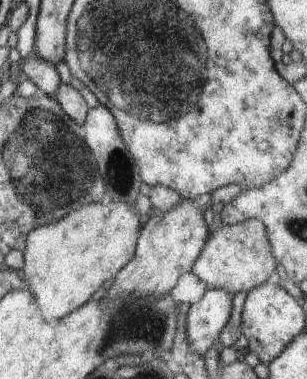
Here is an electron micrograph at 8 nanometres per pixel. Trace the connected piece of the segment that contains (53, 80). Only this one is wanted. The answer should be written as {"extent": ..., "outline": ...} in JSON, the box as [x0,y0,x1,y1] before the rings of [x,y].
{"extent":[23,52,62,99],"outline":[[[35,52],[24,59],[23,71],[37,85],[39,92],[55,99],[57,90],[62,84],[56,67],[39,59]]]}

